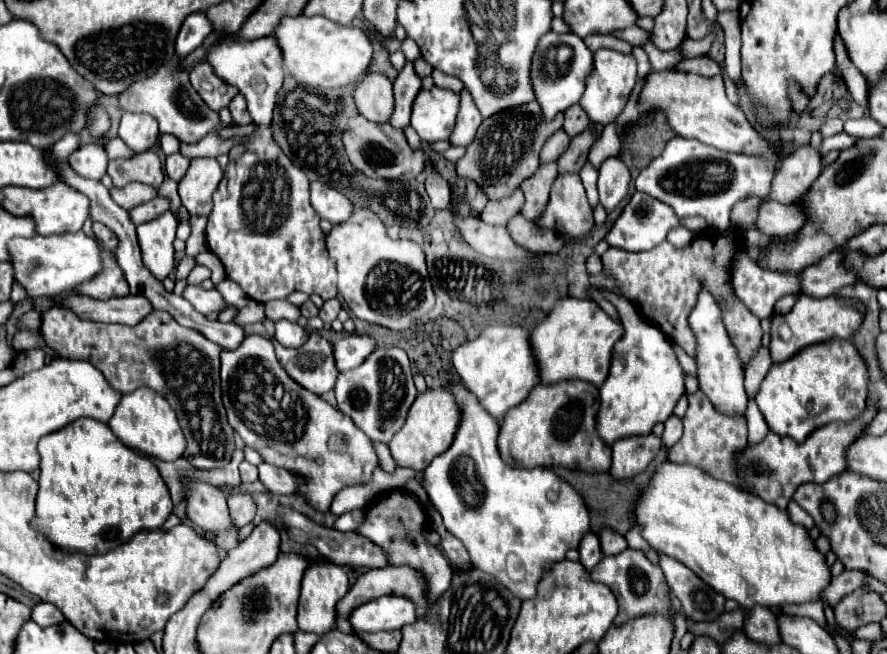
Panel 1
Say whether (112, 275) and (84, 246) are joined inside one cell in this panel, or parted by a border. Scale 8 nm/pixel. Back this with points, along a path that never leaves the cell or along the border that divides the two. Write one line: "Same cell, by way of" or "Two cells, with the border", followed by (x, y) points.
Two cells, with the border (58, 296), (64, 292), (77, 289), (80, 285), (95, 279), (96, 275), (103, 271), (105, 254)

